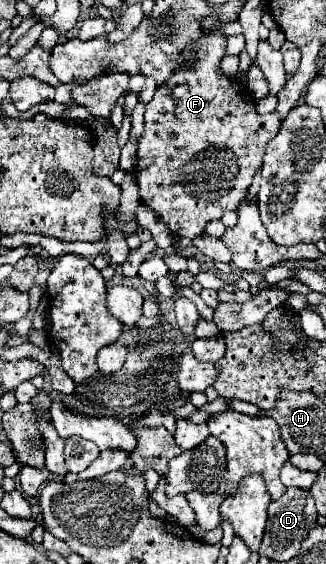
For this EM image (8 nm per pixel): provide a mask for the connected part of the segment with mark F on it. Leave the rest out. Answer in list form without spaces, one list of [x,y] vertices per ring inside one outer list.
[[[206,31],[204,37],[186,47],[188,61],[172,73],[172,77],[156,89],[154,99],[144,111],[144,135],[138,143],[136,179],[140,187],[140,199],[146,207],[166,223],[166,227],[178,237],[198,237],[206,225],[214,219],[222,219],[226,211],[236,211],[246,199],[248,187],[254,175],[262,167],[266,143],[278,133],[282,121],[278,113],[258,115],[254,99],[246,87],[236,79],[222,75],[220,59],[226,53],[226,37],[222,33]]]

